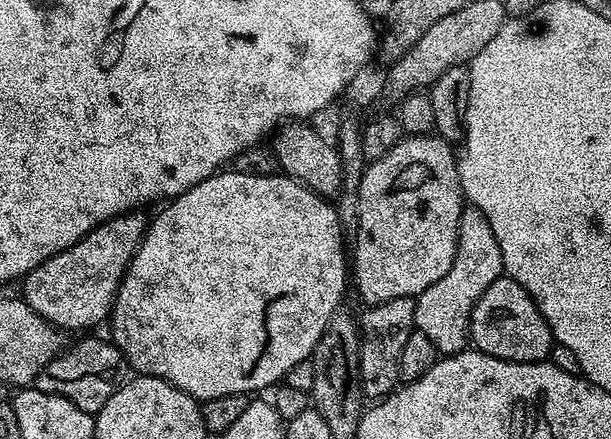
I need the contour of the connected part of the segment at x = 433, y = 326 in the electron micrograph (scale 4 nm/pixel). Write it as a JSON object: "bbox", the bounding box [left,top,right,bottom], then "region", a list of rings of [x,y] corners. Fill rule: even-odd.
{"bbox":[415,206,504,356],"region":[[[464,206],[459,222],[459,240],[453,257],[453,265],[449,265],[449,273],[441,277],[441,281],[433,281],[429,289],[425,289],[415,299],[415,325],[429,341],[439,350],[440,356],[456,355],[468,346],[471,334],[471,314],[485,289],[493,281],[504,274],[501,261],[501,249],[497,245],[497,237],[493,237],[493,229],[489,229],[489,221],[475,207]]]}

